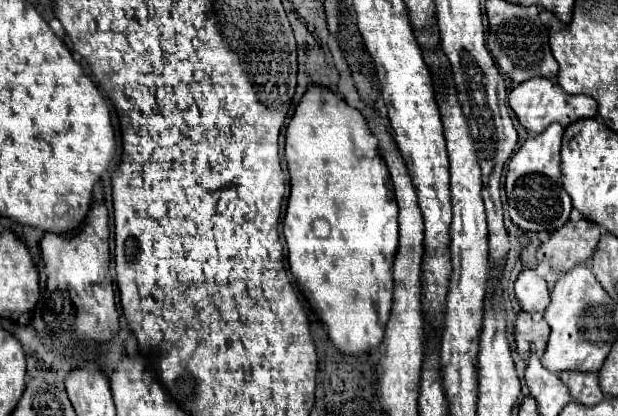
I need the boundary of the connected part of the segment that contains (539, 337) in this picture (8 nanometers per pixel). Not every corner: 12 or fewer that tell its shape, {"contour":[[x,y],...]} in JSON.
{"contour":[[520,312],[514,332],[516,350],[530,356],[530,344],[544,354],[550,336],[546,320]]}

